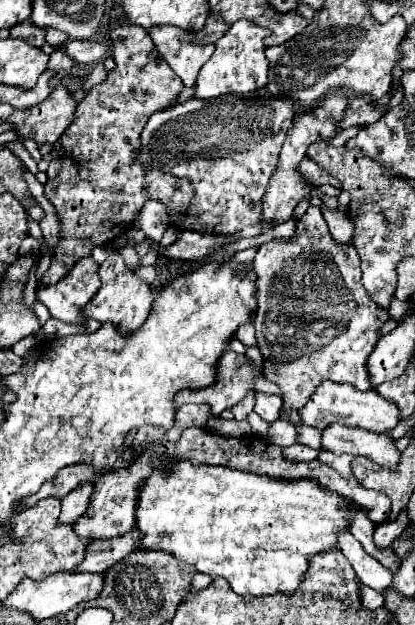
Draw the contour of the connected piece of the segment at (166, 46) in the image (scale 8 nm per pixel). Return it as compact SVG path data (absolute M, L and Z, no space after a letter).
M152 26L150 28L150 38L156 46L156 50L168 60L168 64L172 64L172 70L182 78L184 86L194 86L196 84L196 76L200 72L200 68L210 60L214 46L196 46L190 42L190 34L182 28L176 26Z

